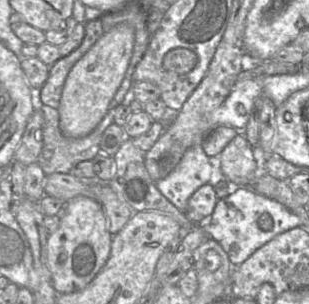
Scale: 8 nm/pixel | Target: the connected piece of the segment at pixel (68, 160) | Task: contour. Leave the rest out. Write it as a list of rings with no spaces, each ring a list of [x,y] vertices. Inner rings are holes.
[[[43,105],[43,146],[38,158],[43,172],[46,175],[59,172],[68,174],[77,163],[92,160],[100,152],[99,145],[103,132],[114,122],[116,108],[109,109],[88,135],[70,138],[60,130],[58,109]]]

